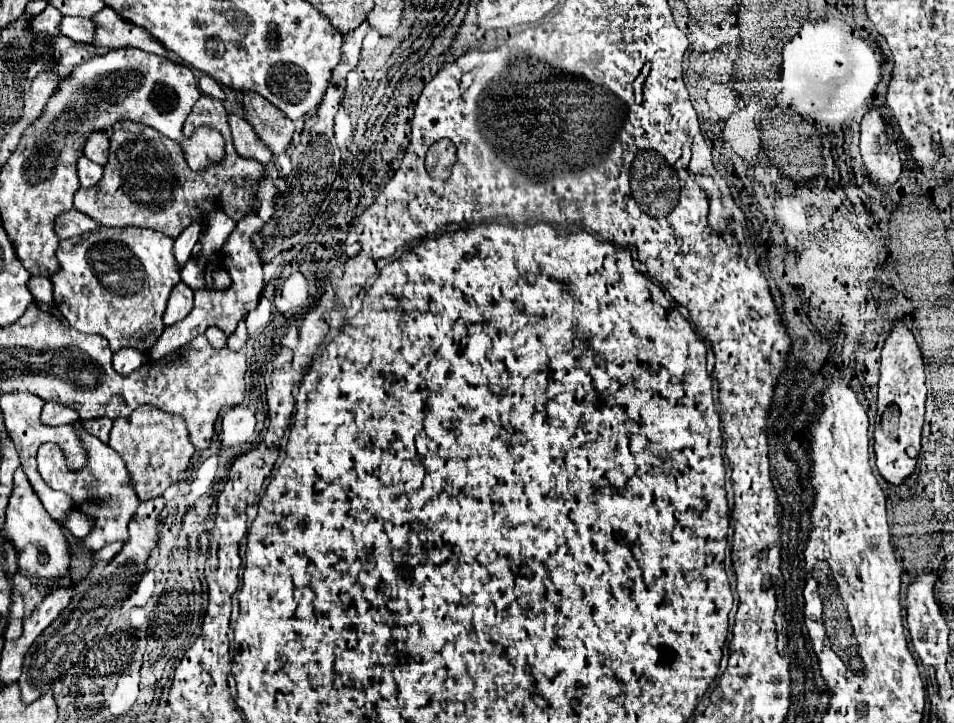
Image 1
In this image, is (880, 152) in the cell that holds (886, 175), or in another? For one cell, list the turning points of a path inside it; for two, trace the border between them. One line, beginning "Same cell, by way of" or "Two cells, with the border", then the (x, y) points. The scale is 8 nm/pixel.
Same cell, by way of (884, 164)

